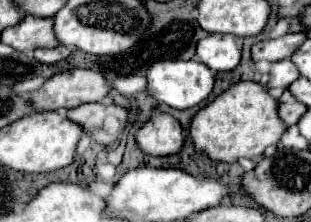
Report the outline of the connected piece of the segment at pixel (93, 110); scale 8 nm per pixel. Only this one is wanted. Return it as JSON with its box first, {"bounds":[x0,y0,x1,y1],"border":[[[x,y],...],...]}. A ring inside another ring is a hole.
{"bounds":[68,102,128,144],"border":[[[94,102],[82,104],[78,108],[68,110],[68,118],[78,122],[86,134],[90,134],[96,142],[110,144],[128,124],[128,110],[116,106],[112,102]]]}

